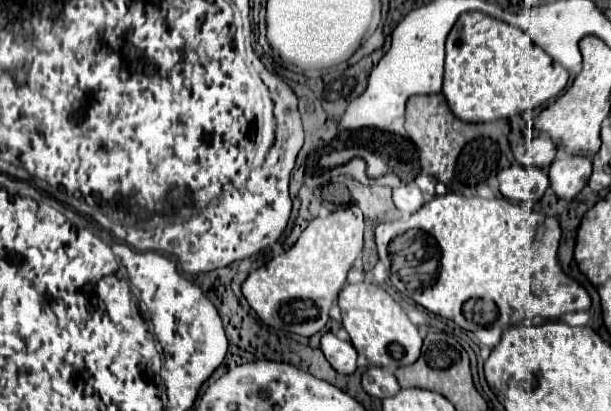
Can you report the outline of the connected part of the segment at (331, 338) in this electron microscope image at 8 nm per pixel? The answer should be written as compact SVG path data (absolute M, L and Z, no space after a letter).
M325 333L321 339L321 351L337 373L351 375L355 371L357 351L349 341L341 341L333 333Z

